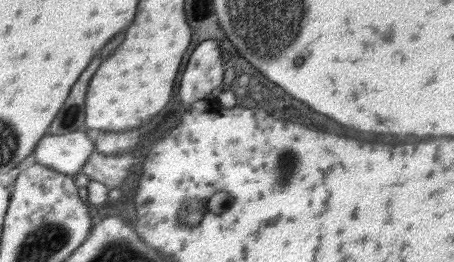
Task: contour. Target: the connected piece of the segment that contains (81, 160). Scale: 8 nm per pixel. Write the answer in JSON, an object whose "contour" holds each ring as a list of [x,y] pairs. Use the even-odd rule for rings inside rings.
{"contour":[[[72,132],[64,135],[45,135],[32,154],[41,164],[63,174],[76,175],[84,169],[90,154],[95,151],[91,132]]]}

